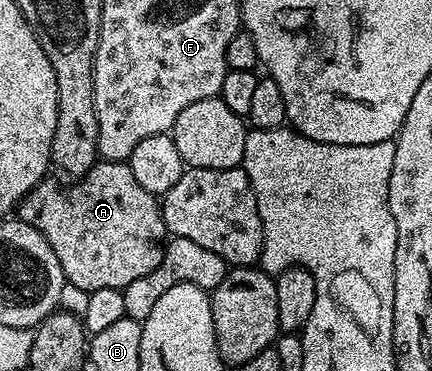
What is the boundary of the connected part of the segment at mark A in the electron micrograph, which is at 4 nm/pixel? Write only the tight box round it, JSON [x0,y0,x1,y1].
[17,161,168,292]

